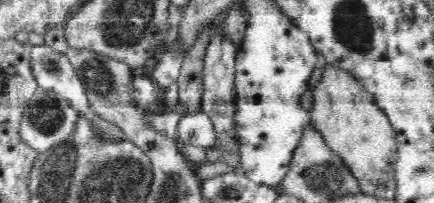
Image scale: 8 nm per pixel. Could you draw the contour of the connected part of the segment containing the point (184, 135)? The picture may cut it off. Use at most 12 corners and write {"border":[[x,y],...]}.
{"border":[[201,109],[178,123],[178,140],[209,148],[217,140]]}

